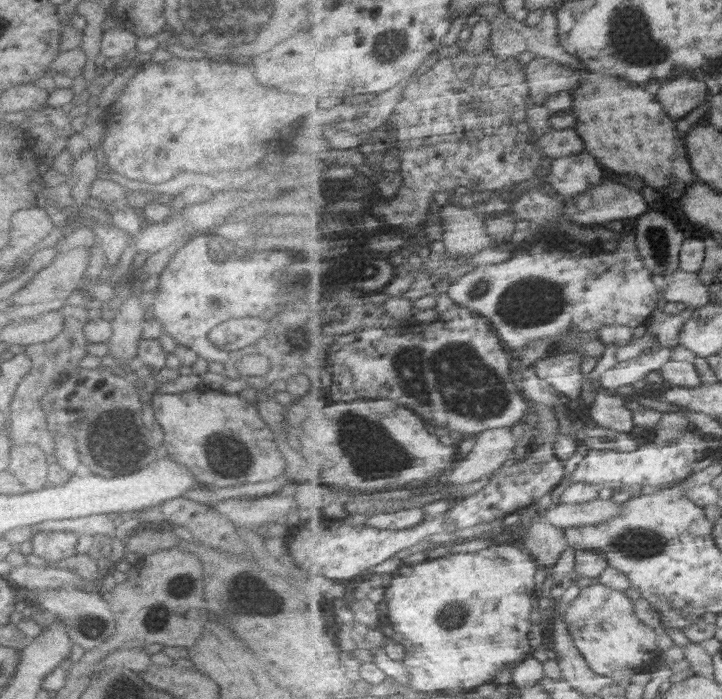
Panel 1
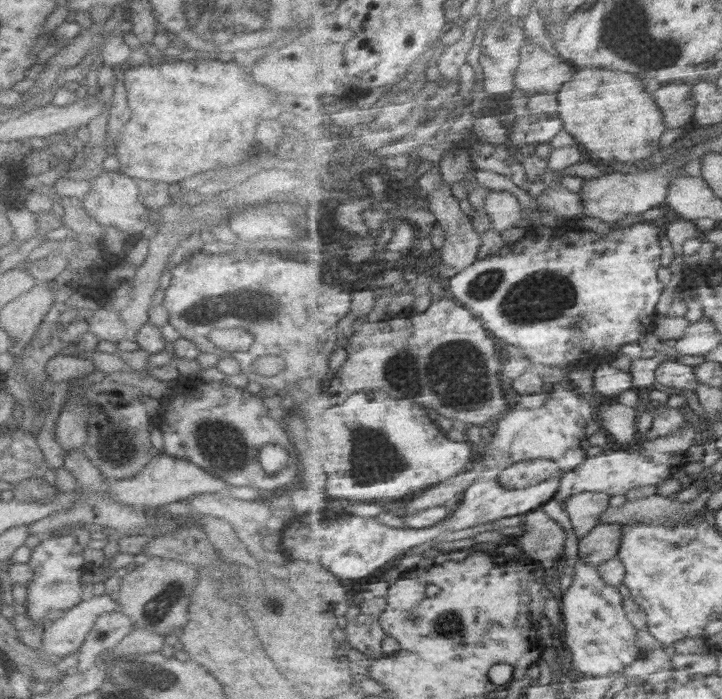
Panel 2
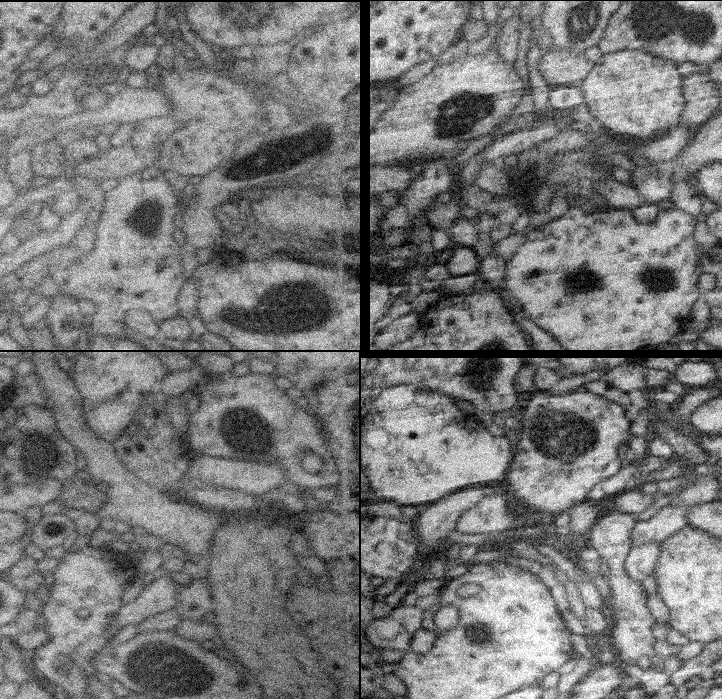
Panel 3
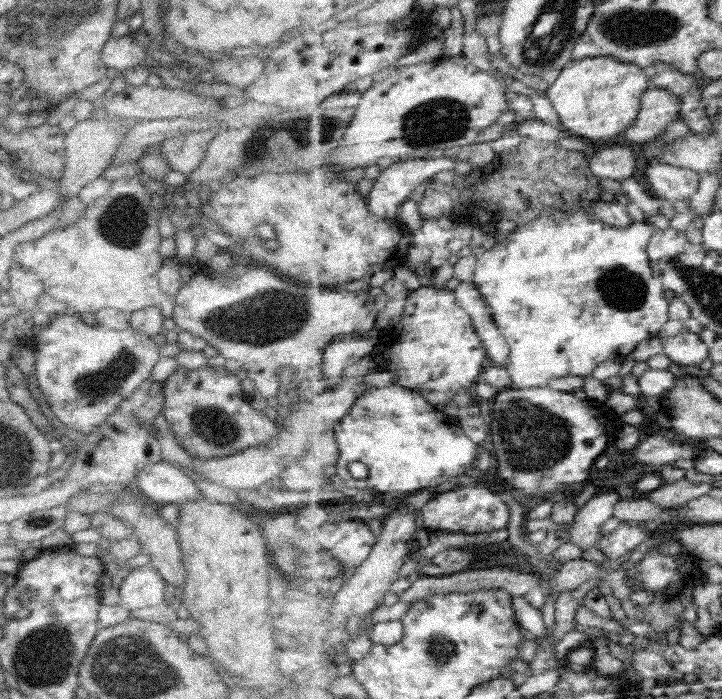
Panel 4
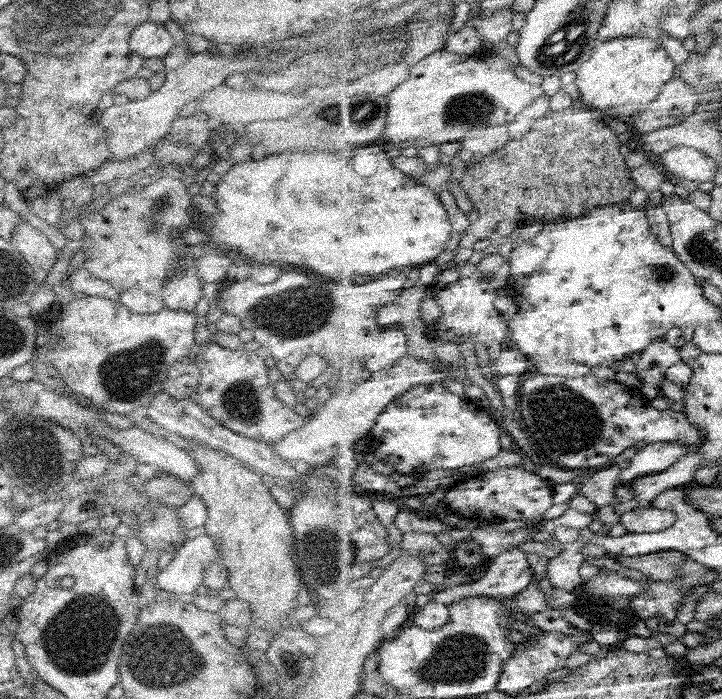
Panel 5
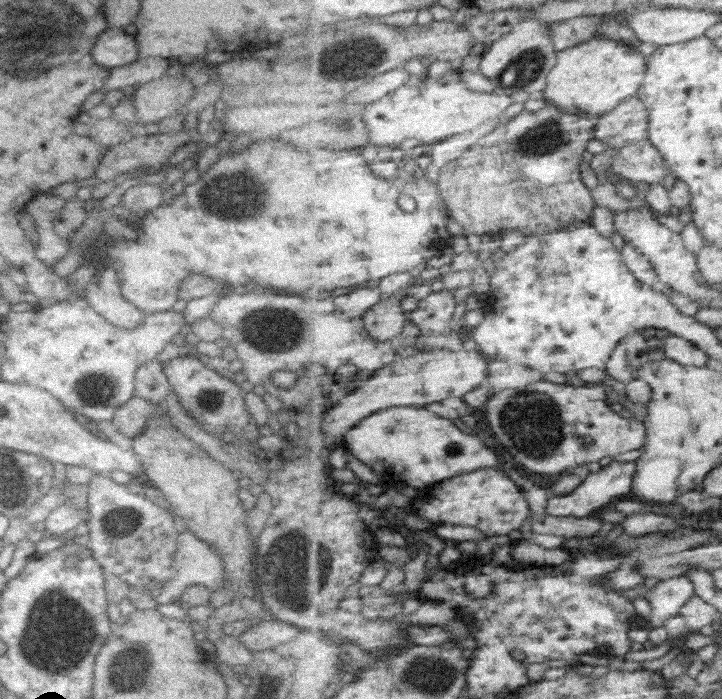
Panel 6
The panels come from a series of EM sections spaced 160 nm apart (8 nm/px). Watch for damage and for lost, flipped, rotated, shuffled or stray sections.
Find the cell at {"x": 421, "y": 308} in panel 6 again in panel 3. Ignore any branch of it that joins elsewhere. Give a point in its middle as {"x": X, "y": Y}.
{"x": 471, "y": 342}

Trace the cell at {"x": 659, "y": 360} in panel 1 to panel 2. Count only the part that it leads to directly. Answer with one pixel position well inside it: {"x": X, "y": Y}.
{"x": 609, "y": 381}

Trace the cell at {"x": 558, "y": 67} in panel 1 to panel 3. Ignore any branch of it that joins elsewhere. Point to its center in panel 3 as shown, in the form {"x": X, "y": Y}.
{"x": 559, "y": 68}

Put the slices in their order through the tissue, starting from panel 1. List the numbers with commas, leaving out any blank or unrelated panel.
1, 2, 3, 4, 5, 6

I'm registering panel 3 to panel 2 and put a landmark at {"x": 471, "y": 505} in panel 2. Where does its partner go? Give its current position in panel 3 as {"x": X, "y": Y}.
{"x": 503, "y": 504}

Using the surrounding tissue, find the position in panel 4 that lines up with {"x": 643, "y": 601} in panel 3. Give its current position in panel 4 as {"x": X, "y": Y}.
{"x": 609, "y": 604}

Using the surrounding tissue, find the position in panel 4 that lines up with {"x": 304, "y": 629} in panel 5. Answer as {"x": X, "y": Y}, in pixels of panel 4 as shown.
{"x": 273, "y": 640}

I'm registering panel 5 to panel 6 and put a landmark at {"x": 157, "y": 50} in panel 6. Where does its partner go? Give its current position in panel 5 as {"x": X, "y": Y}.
{"x": 186, "y": 39}

